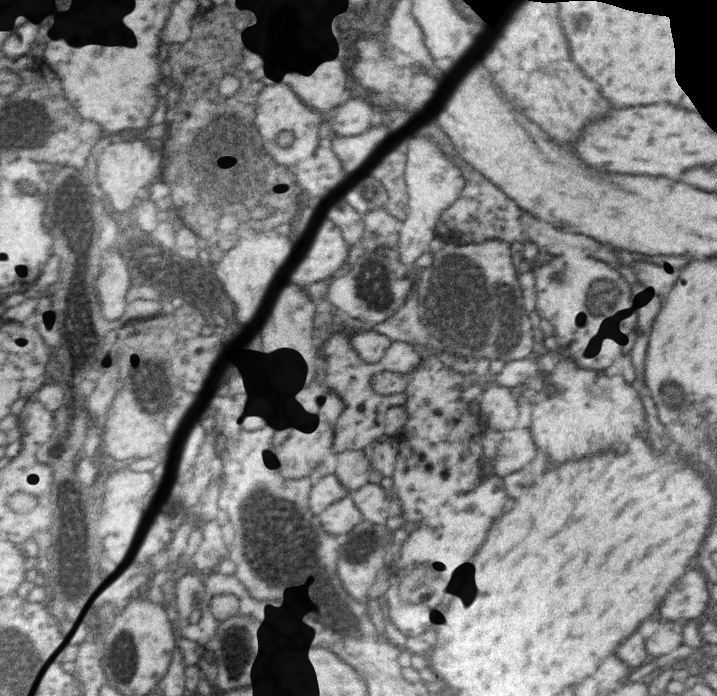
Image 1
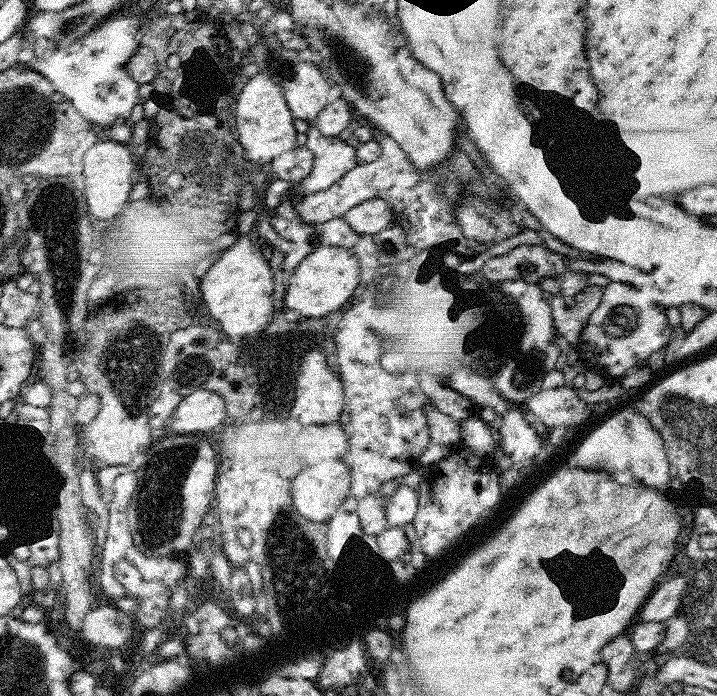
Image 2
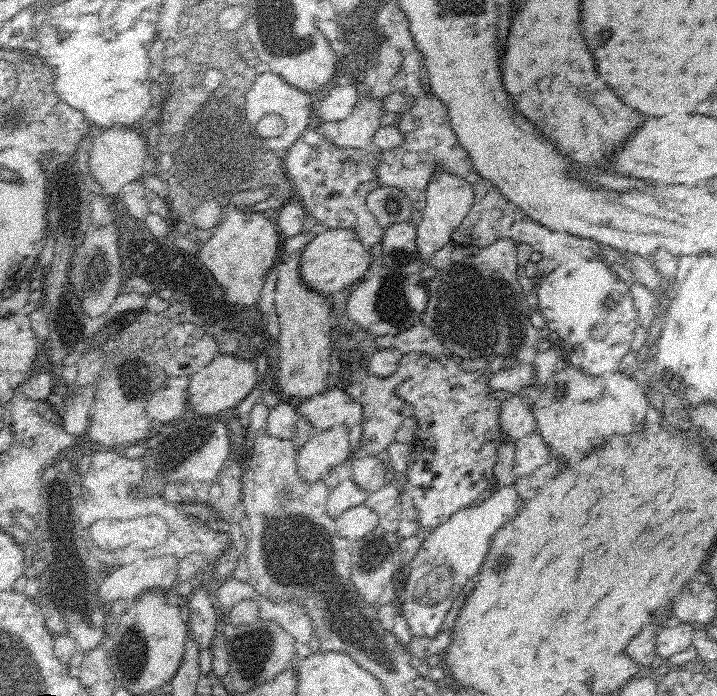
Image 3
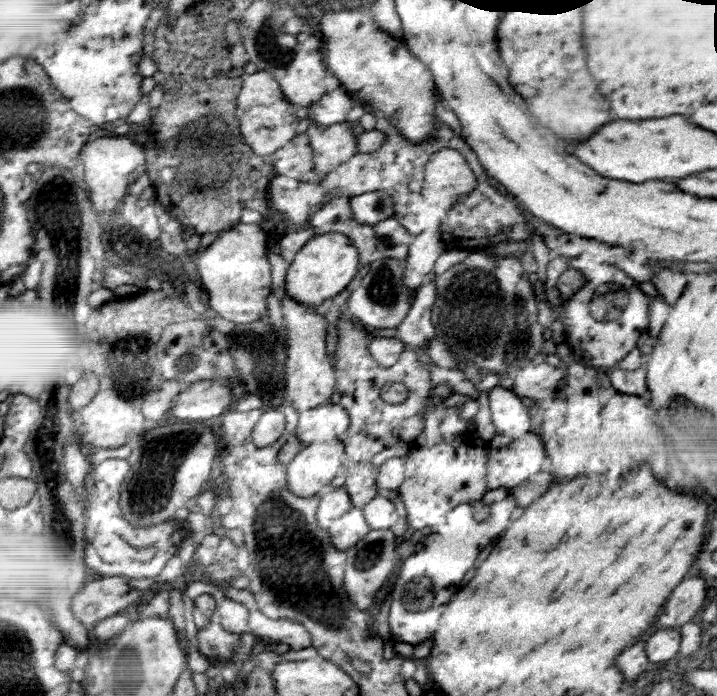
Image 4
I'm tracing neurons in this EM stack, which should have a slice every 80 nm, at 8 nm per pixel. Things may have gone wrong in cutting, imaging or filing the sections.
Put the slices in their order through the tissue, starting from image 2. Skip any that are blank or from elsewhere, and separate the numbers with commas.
2, 4, 1, 3

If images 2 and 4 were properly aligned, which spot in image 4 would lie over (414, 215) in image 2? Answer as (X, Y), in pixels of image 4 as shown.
(408, 206)

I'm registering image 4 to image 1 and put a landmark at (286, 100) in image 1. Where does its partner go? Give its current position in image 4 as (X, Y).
(272, 90)

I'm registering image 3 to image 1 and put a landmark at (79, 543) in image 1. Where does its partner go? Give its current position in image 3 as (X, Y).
(68, 536)

